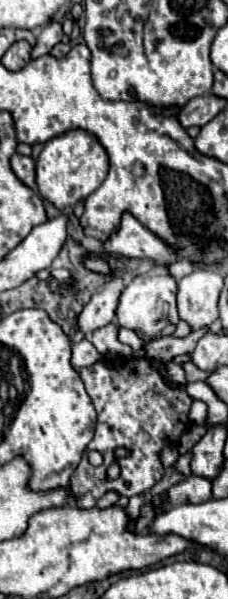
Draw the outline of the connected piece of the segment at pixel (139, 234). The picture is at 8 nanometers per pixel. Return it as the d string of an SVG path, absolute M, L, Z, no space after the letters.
M129 213L123 215L119 229L103 243L103 247L105 253L113 253L123 259L149 259L159 265L167 265L177 259L173 247L163 243Z

